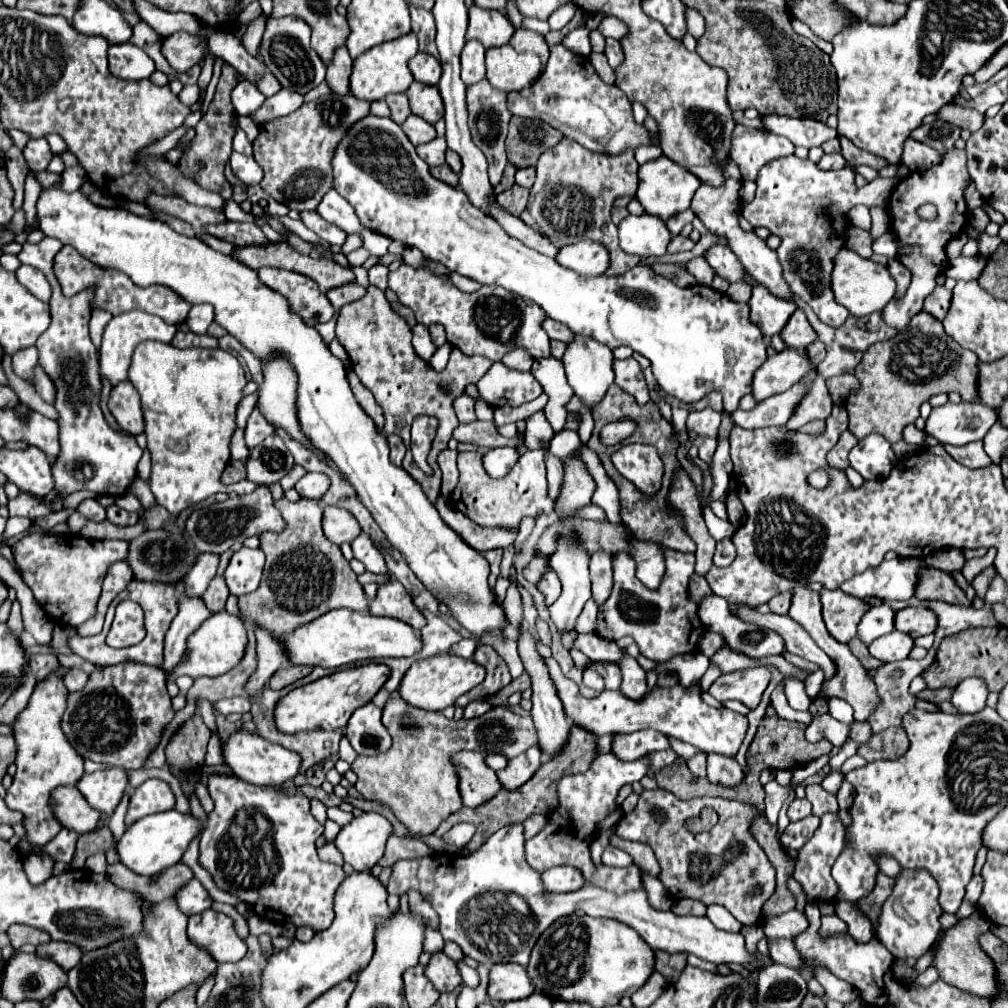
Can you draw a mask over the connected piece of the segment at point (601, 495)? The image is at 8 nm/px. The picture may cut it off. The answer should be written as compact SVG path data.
M584 446L584 462L588 462L588 470L592 470L592 474L596 478L596 492L592 496L592 504L606 510L608 522L624 524L620 518L620 498L618 498L616 484L606 476L606 472L598 460L598 454L586 446Z

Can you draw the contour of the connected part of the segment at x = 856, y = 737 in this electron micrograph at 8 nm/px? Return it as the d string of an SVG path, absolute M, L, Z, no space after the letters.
M864 720L864 722L852 722L850 724L850 734L848 734L848 740L856 742L856 744L864 744L870 740L870 734L872 734L872 728L870 728L870 722Z

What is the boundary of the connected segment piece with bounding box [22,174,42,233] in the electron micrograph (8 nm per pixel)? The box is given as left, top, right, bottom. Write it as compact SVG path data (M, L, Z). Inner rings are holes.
M28 174L28 178L25 180L24 185L24 201L22 209L26 214L26 226L24 230L31 232L36 216L36 202L40 195L42 188L35 177L32 174Z

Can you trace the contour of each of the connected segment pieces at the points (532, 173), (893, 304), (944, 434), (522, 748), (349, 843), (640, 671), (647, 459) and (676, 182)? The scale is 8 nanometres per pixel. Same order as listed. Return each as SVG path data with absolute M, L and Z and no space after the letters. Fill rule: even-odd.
M522 168L516 172L516 184L518 186L524 186L524 188L532 188L534 184L534 178L536 178L536 170L534 168Z
M952 148L952 150L948 150L948 154L942 158L942 162L940 162L938 166L932 166L930 170L924 170L924 172L914 172L914 174L910 174L908 178L900 180L898 186L896 186L896 190L892 192L892 198L890 198L890 204L888 204L888 208L890 208L890 228L892 228L892 232L896 234L896 238L904 244L904 248L902 248L900 254L898 254L898 260L910 270L912 282L910 282L910 286L908 286L908 290L906 290L906 294L904 294L902 298L892 298L892 300L884 306L884 310L880 312L882 320L884 320L890 328L904 330L904 328L908 326L908 322L912 320L912 316L922 310L924 298L936 288L936 276L938 276L940 270L942 270L942 262L944 262L944 266L946 266L946 262L948 262L948 260L946 260L946 250L944 250L944 246L948 244L950 238L954 238L958 232L962 232L962 230L964 230L964 222L968 222L968 208L966 208L966 202L964 202L964 186L966 186L966 180L968 180L968 172L966 172L966 152L964 152L964 150L958 150L958 148ZM922 204L934 204L936 210L938 210L936 218L932 218L932 220L920 218L920 216L916 214L916 210L918 210Z
M948 402L932 410L926 420L926 432L942 444L964 446L968 442L982 440L996 418L996 410L982 402Z
M392 696L382 712L382 724L392 736L392 746L388 752L378 756L358 756L352 764L352 770L358 776L356 790L372 802L378 802L382 806L388 806L392 814L408 828L410 834L434 834L434 830L440 826L442 820L446 820L450 814L462 808L462 796L458 790L458 774L452 764L452 754L470 750L480 752L484 756L488 754L504 754L506 758L514 758L522 752L526 752L530 746L538 744L538 732L534 728L534 722L530 716L518 716L512 710L504 706L490 708L484 716L472 718L472 720L448 720L442 712L426 712L416 710L414 706L408 706L400 696Z
M364 812L340 828L334 838L346 864L356 872L372 870L372 866L384 856L386 840L392 832L392 824L378 812Z
M624 654L618 662L620 670L622 670L622 684L620 684L620 692L632 700L642 698L646 694L646 672L644 668L640 668L638 660L630 654Z
M628 444L614 452L612 462L616 470L634 482L638 490L644 494L654 494L662 484L664 466L656 448L648 444Z
M660 156L658 160L642 164L638 176L640 176L640 186L638 186L636 198L644 206L646 214L658 216L660 220L668 220L668 218L676 216L676 214L688 210L690 202L692 202L692 196L700 188L700 180L694 174L690 174L688 170L684 170L682 166L678 166L668 156Z

